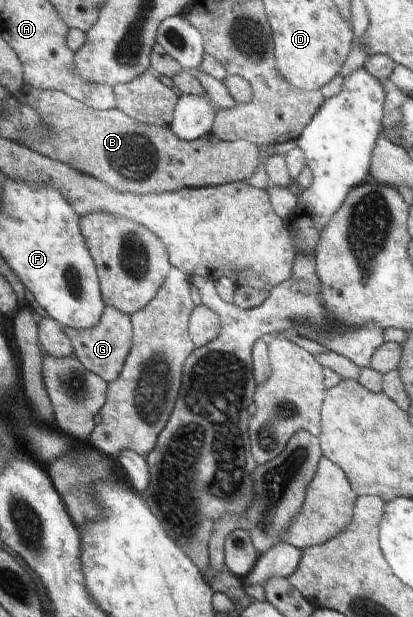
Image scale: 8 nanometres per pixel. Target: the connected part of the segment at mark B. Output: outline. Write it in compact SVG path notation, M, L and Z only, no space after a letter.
M29 85L21 88L17 98L28 107L34 108L46 124L48 136L41 139L36 135L22 133L18 142L40 155L68 164L86 175L98 178L103 184L122 193L144 195L176 191L182 188L219 186L251 178L259 166L258 145L249 141L222 141L211 132L197 140L181 140L170 127L139 122L117 108L100 111L61 91L45 90Z

